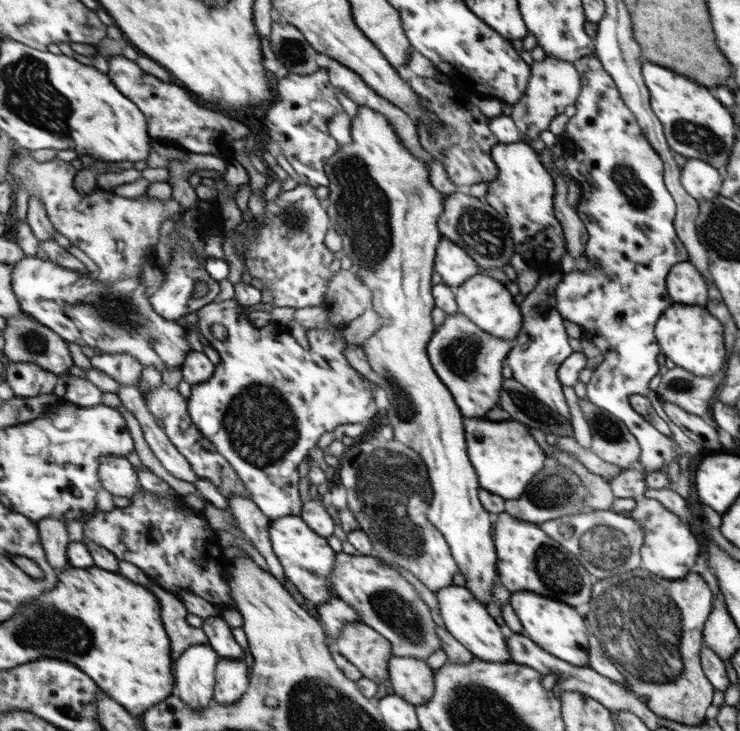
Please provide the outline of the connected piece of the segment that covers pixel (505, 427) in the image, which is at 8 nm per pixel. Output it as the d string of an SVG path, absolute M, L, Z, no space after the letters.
M471 417L465 419L464 434L467 439L468 458L471 460L480 488L504 500L519 498L527 482L544 467L543 452L537 442L527 434L524 424L515 420L493 422L495 418Z

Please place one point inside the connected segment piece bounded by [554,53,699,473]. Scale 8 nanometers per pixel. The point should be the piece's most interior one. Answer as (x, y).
(631, 244)

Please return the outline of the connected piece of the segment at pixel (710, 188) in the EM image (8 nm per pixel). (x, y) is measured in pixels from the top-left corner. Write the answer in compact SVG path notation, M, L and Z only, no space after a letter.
M687 160L680 170L683 190L697 200L711 200L720 192L721 177L715 168L701 160Z

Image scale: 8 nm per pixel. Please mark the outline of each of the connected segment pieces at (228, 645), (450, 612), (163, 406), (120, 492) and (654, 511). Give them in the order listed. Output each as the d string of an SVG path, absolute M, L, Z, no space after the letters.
M220 616L203 620L200 630L207 637L209 646L221 658L243 658L243 649L236 643L229 626Z
M447 586L433 593L439 607L445 630L460 642L475 658L485 662L510 662L511 655L506 649L506 640L494 622L490 610L477 600L471 591L461 586Z
M160 382L157 388L152 388L148 394L145 394L145 398L149 412L155 419L161 420L162 428L168 440L171 441L176 451L183 455L183 458L191 465L193 472L199 479L211 482L224 498L228 498L232 494L238 494L243 498L249 497L249 493L245 490L243 483L239 480L237 473L231 468L231 465L190 421L190 416L186 409L186 399L181 397L175 389L169 389L163 382Z
M113 456L100 459L100 477L105 489L115 496L131 499L144 486L139 480L138 470L134 464L123 456Z
M642 495L635 499L635 502L635 507L629 512L642 530L642 545L639 549L641 568L665 580L678 580L685 577L699 554L699 544L695 536L685 526L681 526L677 515L672 511L667 512L665 506L657 502L657 499Z

